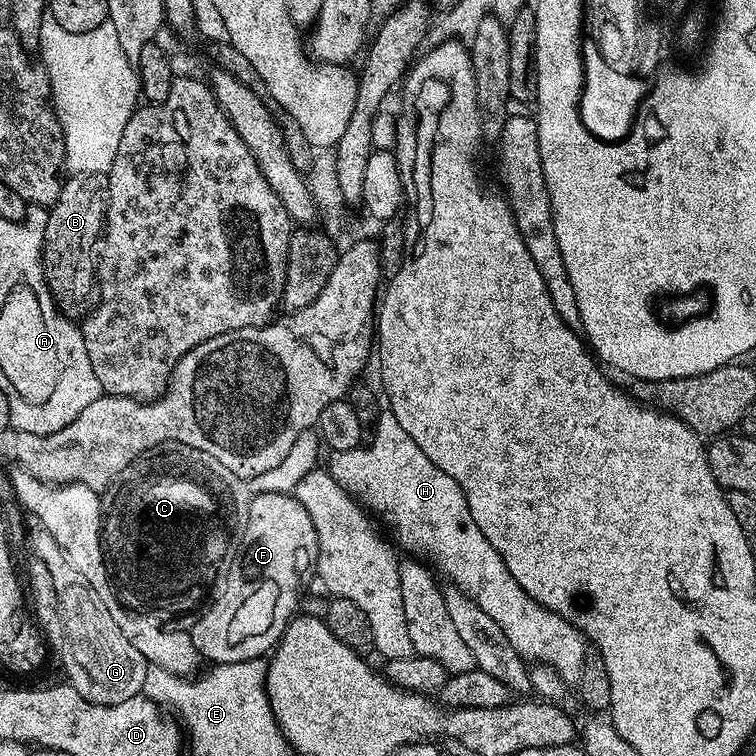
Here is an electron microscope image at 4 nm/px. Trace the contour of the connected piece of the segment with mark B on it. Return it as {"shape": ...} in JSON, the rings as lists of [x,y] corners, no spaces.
{"shape":[[[103,172],[69,175],[61,183],[58,198],[47,209],[48,221],[44,227],[42,250],[44,281],[56,309],[73,322],[79,321],[89,311],[90,301],[98,288],[98,276],[94,271],[94,249],[101,239],[104,214],[107,211],[108,177]]]}

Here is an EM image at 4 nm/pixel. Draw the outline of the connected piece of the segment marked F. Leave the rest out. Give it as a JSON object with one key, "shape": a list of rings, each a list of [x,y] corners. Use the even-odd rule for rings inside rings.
{"shape":[[[264,492],[261,496],[253,495],[249,499],[248,516],[244,519],[244,527],[238,533],[234,551],[223,569],[222,579],[211,593],[212,601],[210,596],[207,601],[208,609],[206,604],[203,611],[199,613],[201,616],[197,618],[196,625],[191,625],[190,628],[192,641],[201,657],[205,661],[212,660],[208,662],[213,665],[233,664],[267,657],[280,643],[280,635],[288,629],[288,623],[297,615],[298,605],[302,600],[300,579],[304,576],[304,552],[315,554],[319,550],[314,522],[310,522],[310,514],[306,514],[304,507],[296,501],[295,495],[288,493],[287,496],[284,492]]]}

